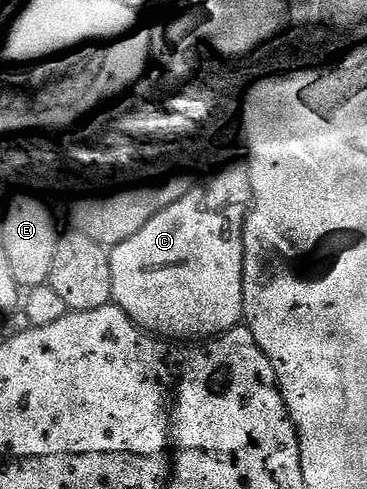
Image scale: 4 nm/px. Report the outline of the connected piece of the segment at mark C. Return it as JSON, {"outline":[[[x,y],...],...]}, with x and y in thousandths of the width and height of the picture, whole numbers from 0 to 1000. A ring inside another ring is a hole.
{"outline":[[[523,382],[381,456],[349,489],[327,489],[327,497],[297,503],[286,519],[297,613],[341,636],[379,669],[433,691],[529,693],[537,681],[591,683],[651,654],[662,609],[659,515],[649,487],[649,421],[635,409],[567,427],[545,417],[540,393]]]}

